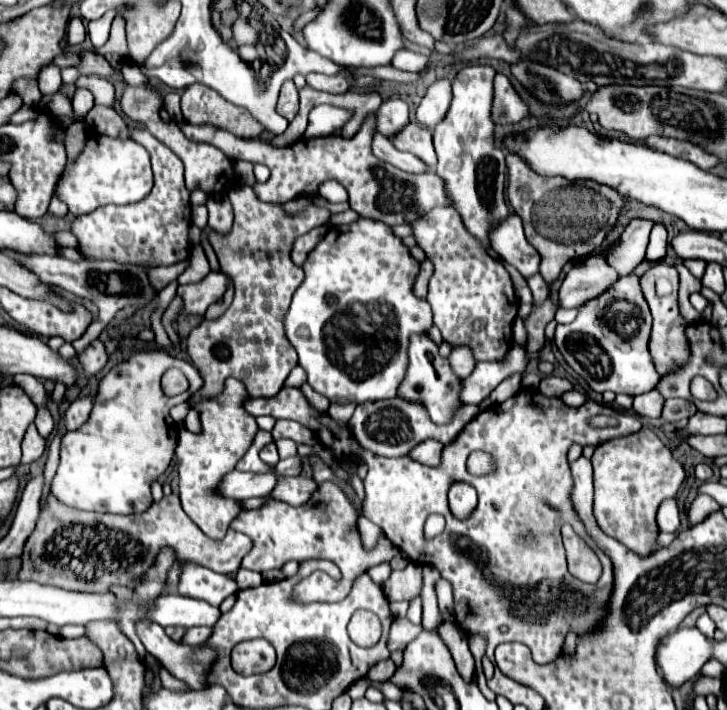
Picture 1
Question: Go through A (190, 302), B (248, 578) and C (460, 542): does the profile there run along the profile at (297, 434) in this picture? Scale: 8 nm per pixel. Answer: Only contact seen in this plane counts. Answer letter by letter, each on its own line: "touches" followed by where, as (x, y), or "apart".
A: apart
B: apart
C: touches (302, 425)

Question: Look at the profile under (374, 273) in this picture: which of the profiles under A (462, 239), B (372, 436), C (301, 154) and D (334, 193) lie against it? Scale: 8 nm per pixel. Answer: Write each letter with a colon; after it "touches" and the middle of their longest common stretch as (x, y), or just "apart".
A: touches (431, 310)
B: touches (377, 399)
C: touches (376, 219)
D: apart

